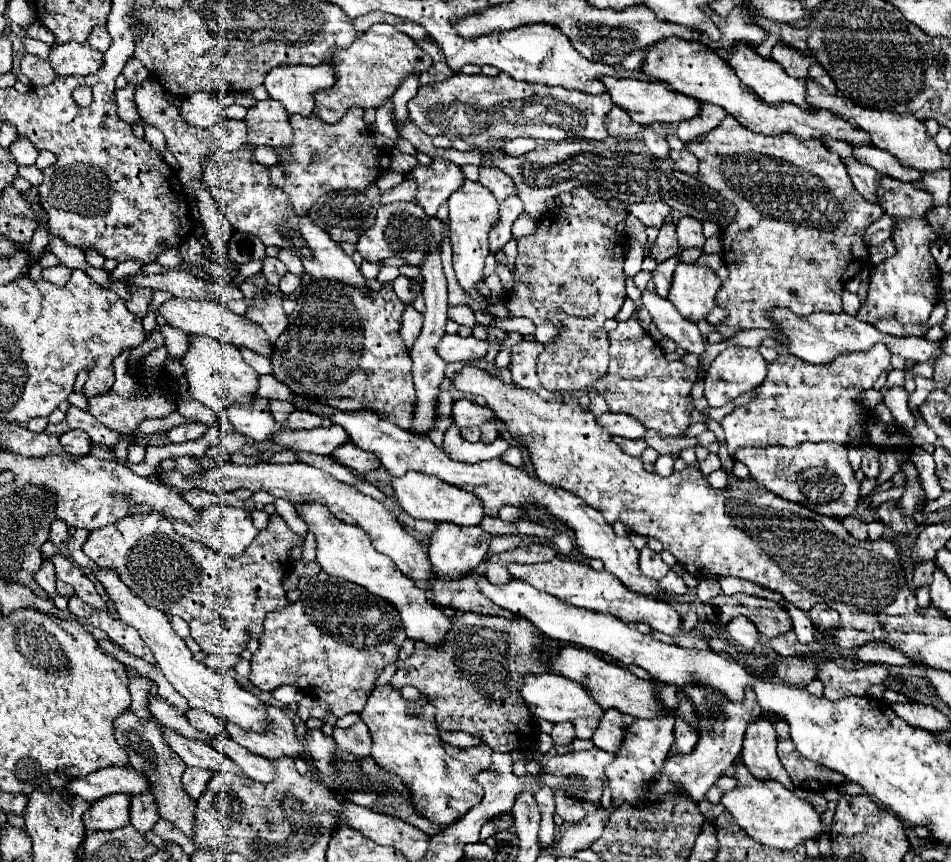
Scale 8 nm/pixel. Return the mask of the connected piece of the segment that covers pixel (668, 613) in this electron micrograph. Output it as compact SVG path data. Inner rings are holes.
M555 558L551 562L539 562L539 564L509 564L507 568L509 568L513 578L525 580L533 588L549 592L551 596L557 596L559 600L565 600L567 604L587 608L587 610L595 610L595 612L609 612L609 614L621 618L625 624L647 622L653 630L671 634L677 640L677 644L681 644L683 648L697 648L697 650L707 650L709 648L705 644L707 636L701 634L699 630L679 632L681 620L679 620L679 614L673 610L671 604L627 590L621 584L621 580L617 580L613 574L609 574L605 570L597 572L589 564L583 564L583 562L577 562L577 560L561 560L561 558Z

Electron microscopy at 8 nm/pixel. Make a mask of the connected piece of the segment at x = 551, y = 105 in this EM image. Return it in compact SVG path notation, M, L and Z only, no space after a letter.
M457 72L453 78L445 82L437 82L433 86L421 86L413 100L409 100L409 118L415 126L419 126L429 136L447 136L449 140L463 138L471 146L479 146L487 140L513 140L519 136L535 138L535 140L607 140L607 114L611 112L613 104L607 92L603 94L585 94L579 90L567 90L559 86L545 86L545 84L529 84L517 82L509 74L499 74L489 78L485 74L467 76Z

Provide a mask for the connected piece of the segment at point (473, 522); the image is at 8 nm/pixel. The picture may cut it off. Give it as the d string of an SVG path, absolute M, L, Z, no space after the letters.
M407 472L401 478L393 478L393 490L397 496L399 506L413 518L421 520L433 520L433 522L453 522L459 526L479 526L485 518L485 508L481 498L477 498L471 492L465 492L461 488L453 488L449 484L443 484L435 476L425 476L419 472Z

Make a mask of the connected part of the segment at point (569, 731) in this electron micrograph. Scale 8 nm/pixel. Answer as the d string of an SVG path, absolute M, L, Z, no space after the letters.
M561 722L561 724L555 724L553 730L551 730L551 738L555 740L555 744L571 744L575 740L575 730L573 730L573 724L571 722Z

